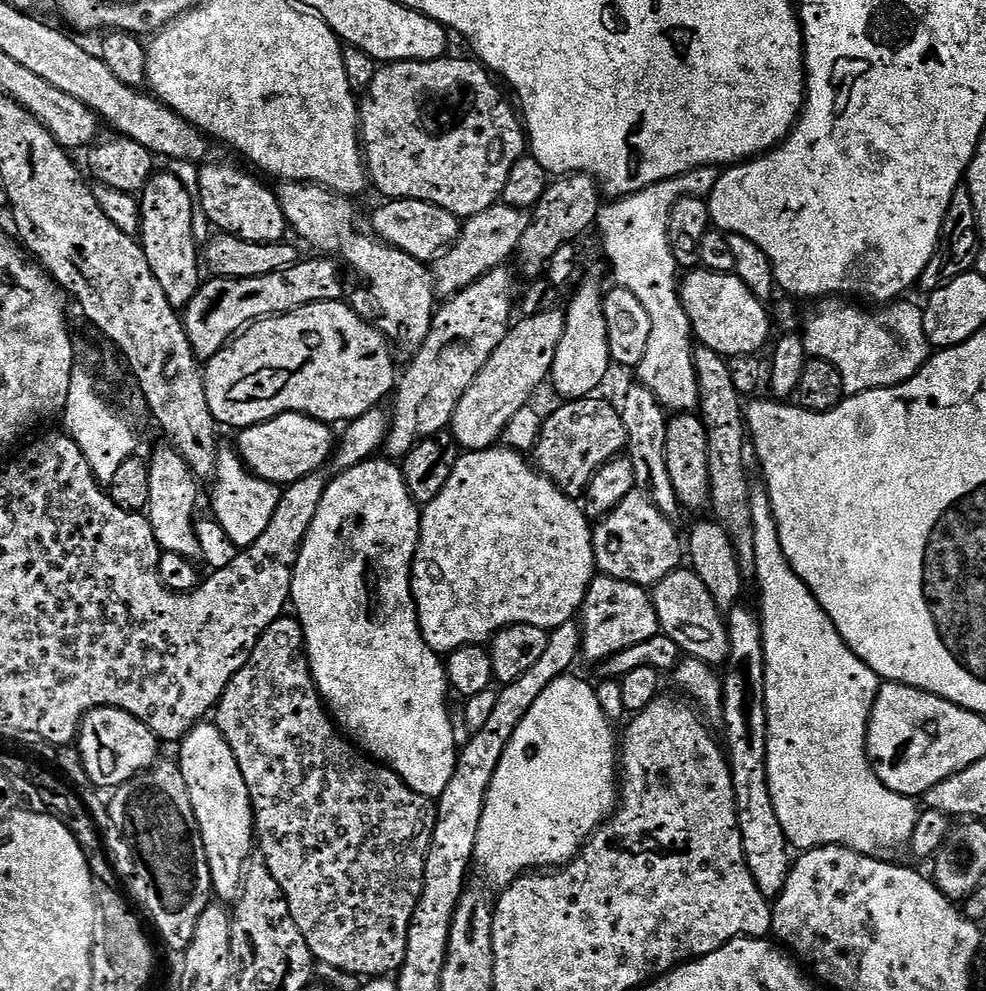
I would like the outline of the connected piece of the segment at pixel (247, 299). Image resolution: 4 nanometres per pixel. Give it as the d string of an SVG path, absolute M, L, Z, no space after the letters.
M304 258L288 268L279 268L258 278L205 279L182 312L184 329L190 338L190 346L197 361L207 362L211 356L218 354L218 350L222 350L229 340L258 320L266 320L270 316L285 316L287 312L314 302L344 300L346 294L344 280L340 277L341 265L332 258L316 259L320 260Z

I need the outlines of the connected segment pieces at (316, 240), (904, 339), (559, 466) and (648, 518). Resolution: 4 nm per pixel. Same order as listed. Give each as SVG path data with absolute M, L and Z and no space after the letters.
M284 182L275 189L276 197L280 200L282 214L288 220L288 227L294 233L297 232L312 248L317 248L320 254L336 254L340 252L339 259L345 265L349 264L360 276L368 279L368 292L361 296L351 297L350 303L358 315L378 329L393 345L401 344L404 348L415 350L420 343L430 334L432 329L432 317L436 315L438 297L436 286L432 283L432 274L429 265L422 260L415 260L410 254L406 254L397 248L391 248L381 240L376 239L371 231L360 229L360 216L351 199L341 196L339 192L332 192L329 188L322 188L319 184L297 184Z
M828 298L816 308L816 313L804 324L802 339L804 351L813 360L825 360L842 374L842 386L848 396L857 396L879 388L893 388L906 383L920 367L927 362L930 345L924 333L924 309L905 302L893 302L887 306L877 307L876 312L867 312L864 308L855 308L847 304L844 298Z
M596 399L561 403L561 408L543 417L540 436L536 440L535 467L553 480L558 490L573 498L583 497L597 470L606 462L615 460L628 446L626 426L620 417L619 407Z
M633 490L618 502L609 516L595 525L592 533L596 567L603 575L613 576L631 584L655 586L659 580L681 567L686 548L682 536L676 533L677 525L668 520L646 498L644 492Z

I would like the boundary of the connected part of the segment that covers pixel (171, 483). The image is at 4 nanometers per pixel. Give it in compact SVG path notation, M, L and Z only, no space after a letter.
M161 443L161 448L156 448L150 455L150 502L146 509L146 515L150 526L154 530L154 538L159 542L161 549L170 554L182 554L182 558L196 562L201 559L200 547L198 546L198 534L196 533L196 522L198 513L196 513L196 503L200 500L200 488L198 477L192 473L186 458L178 454L171 444Z

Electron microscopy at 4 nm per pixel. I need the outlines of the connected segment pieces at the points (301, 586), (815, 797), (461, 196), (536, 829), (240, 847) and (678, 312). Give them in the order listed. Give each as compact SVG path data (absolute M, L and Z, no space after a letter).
M380 459L363 460L358 466L333 475L329 479L328 489L322 494L318 514L314 514L314 522L306 534L304 544L300 548L300 557L296 563L296 569L292 572L292 599L290 604L293 609L296 607L294 616L295 619L300 621L304 631L304 650L308 654L308 665L312 671L316 689L320 691L320 698L324 701L333 721L371 759L398 773L406 782L406 786L410 786L410 790L429 798L438 798L442 794L442 790L446 790L450 778L454 778L458 740L456 744L456 732L452 729L452 716L448 713L450 689L448 687L448 675L444 672L445 661L442 659L441 653L430 650L430 646L426 646L418 622L416 603L412 597L412 560L416 557L416 547L420 541L420 517L422 512L408 492L403 471L397 465L395 468L392 465L395 463L391 459Z
M753 487L749 502L754 530L754 583L760 587L758 611L764 626L766 686L780 686L780 678L792 678L792 716L788 720L775 719L770 724L768 775L772 781L772 801L778 822L782 822L788 843L796 850L836 844L839 848L849 848L864 856L880 858L888 854L884 852L907 849L911 845L921 809L913 797L903 796L886 787L878 774L874 774L872 764L868 761L868 719L872 717L872 707L882 681L845 644L818 598L814 598L806 582L802 582L802 578L790 566L778 537L768 489Z
M467 59L398 60L377 67L374 82L368 87L368 91L363 93L358 107L360 110L360 143L364 153L364 167L368 169L371 187L373 189L376 187L384 195L384 198L430 202L434 206L442 206L442 210L450 210L450 214L467 218L490 210L503 197L506 190L506 178L510 178L510 170L514 170L516 163L526 154L526 129L513 101L511 99L508 101L500 93L501 85L494 79L493 73L475 59Z
M576 674L559 676L542 694L538 694L538 702L530 706L526 718L518 722L518 730L514 730L514 738L506 746L502 754L502 762L498 762L498 770L494 770L494 778L490 782L490 788L484 799L482 810L482 822L478 826L478 838L476 839L475 867L492 884L497 884L497 889L503 890L514 883L517 876L531 873L533 870L556 870L565 864L569 864L580 853L588 837L616 811L618 807L618 732L615 732L613 721L608 720L599 706L596 697L596 689L590 683L579 680Z
M215 723L197 724L179 741L178 748L182 778L186 778L190 806L194 806L194 818L202 834L206 862L210 866L212 891L217 901L235 902L244 891L244 873L250 860L248 855L254 852L254 817L246 778L242 778L238 758L234 758L234 750L230 750Z
M713 166L710 168L695 168L689 172L678 174L669 180L663 180L657 184L646 186L629 196L622 196L605 203L601 207L595 227L600 228L600 240L604 243L604 252L608 255L608 264L612 267L612 276L619 287L630 290L642 306L646 306L646 314L650 314L650 343L646 346L646 354L642 358L638 369L639 383L645 384L665 409L676 414L688 414L699 405L700 392L698 378L695 374L694 337L692 334L692 323L684 309L684 303L680 300L680 284L678 276L678 265L668 237L668 219L670 210L684 196L699 196L706 198L714 190L718 182L721 169Z

